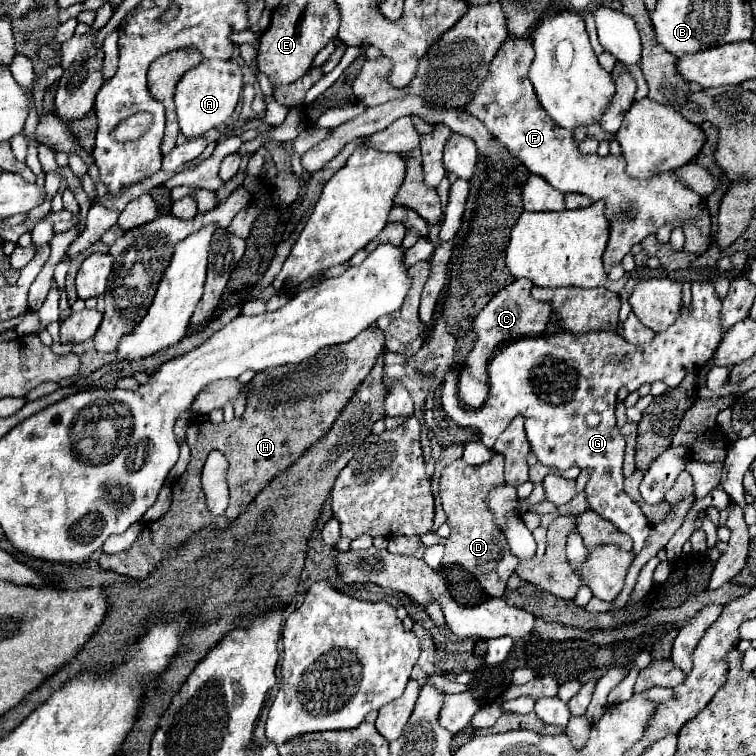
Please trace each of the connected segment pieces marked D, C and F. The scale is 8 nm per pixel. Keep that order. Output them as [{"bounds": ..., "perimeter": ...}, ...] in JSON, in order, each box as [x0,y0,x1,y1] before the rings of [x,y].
[{"bounds":[439,454,519,598],"perimeter":[[[495,454],[493,460],[483,466],[469,466],[459,458],[449,468],[445,468],[439,478],[439,496],[447,514],[447,524],[451,528],[451,536],[445,542],[443,566],[463,566],[477,578],[485,592],[495,598],[503,596],[507,580],[519,564],[519,560],[509,552],[505,536],[501,536],[497,528],[493,528],[493,516],[489,516],[489,508],[485,508],[485,492],[503,482],[505,480],[501,454]]]},{"bounds":[459,278,551,410],"perimeter":[[[525,278],[515,280],[513,284],[505,286],[501,292],[493,296],[493,300],[483,308],[479,318],[475,320],[475,346],[469,352],[465,364],[459,372],[459,402],[471,410],[481,408],[485,396],[487,396],[487,364],[495,356],[495,350],[503,344],[511,344],[511,340],[527,338],[527,336],[539,336],[549,322],[551,308],[545,302],[537,302],[531,298],[531,282]]]},{"bounds":[467,40,703,272],"perimeter":[[[507,40],[497,56],[493,58],[491,66],[489,66],[489,76],[485,78],[483,86],[477,90],[475,98],[471,100],[471,104],[467,106],[469,112],[473,112],[475,118],[479,118],[483,124],[487,124],[489,132],[505,146],[509,148],[515,156],[519,156],[519,160],[537,176],[545,178],[555,190],[559,192],[577,192],[577,194],[585,194],[589,198],[597,200],[605,200],[607,202],[607,216],[611,222],[611,238],[609,238],[609,248],[605,250],[603,256],[603,264],[605,264],[605,272],[609,272],[611,266],[619,264],[623,260],[625,254],[629,254],[629,250],[643,242],[647,236],[657,234],[657,230],[663,224],[671,224],[673,228],[683,226],[685,222],[697,222],[699,214],[701,214],[701,206],[703,206],[703,198],[693,192],[689,186],[685,186],[677,174],[667,172],[661,174],[653,180],[637,180],[633,176],[629,176],[625,172],[625,160],[621,156],[597,156],[597,154],[589,154],[583,156],[577,148],[577,142],[573,138],[573,132],[553,124],[553,120],[549,120],[549,116],[545,114],[545,110],[541,108],[541,102],[537,100],[537,94],[533,90],[533,84],[529,80],[529,66],[533,62],[533,48],[527,40]]]}]

